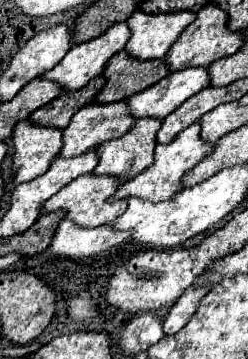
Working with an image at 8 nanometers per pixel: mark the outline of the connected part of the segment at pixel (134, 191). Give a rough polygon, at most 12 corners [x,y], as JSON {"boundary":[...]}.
{"boundary":[[199,121],[173,143],[157,145],[155,163],[113,199],[169,201],[183,173],[215,145],[201,139]]}

